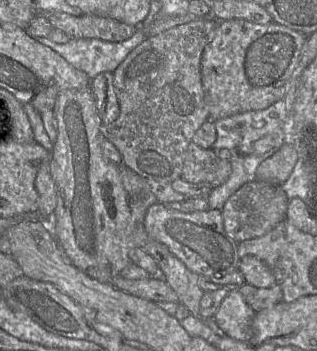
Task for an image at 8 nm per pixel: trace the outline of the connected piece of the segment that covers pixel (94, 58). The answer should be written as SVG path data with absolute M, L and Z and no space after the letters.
M139 27L132 37L122 42L108 42L95 38L71 38L67 43L58 44L47 37L33 34L29 36L51 48L74 68L85 72L91 80L102 72L113 73L126 56L147 39Z

